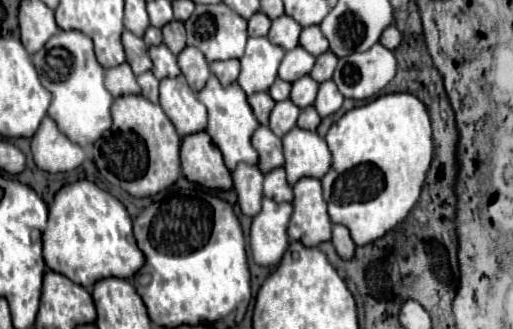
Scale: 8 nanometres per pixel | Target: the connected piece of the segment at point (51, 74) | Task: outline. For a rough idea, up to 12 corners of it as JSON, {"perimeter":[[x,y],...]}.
{"perimeter":[[60,29],[32,61],[80,147],[112,127],[92,39]]}

